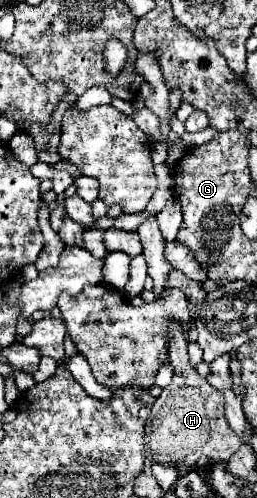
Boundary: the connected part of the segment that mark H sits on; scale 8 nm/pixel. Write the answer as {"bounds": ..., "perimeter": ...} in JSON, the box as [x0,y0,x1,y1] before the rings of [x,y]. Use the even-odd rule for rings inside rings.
{"bounds":[145,321,239,469],"perimeter":[[[173,321],[169,325],[169,361],[173,365],[173,381],[157,397],[145,425],[145,457],[159,465],[183,465],[193,469],[201,455],[227,461],[239,447],[239,437],[225,419],[223,393],[211,387],[189,363],[185,329]]]}

